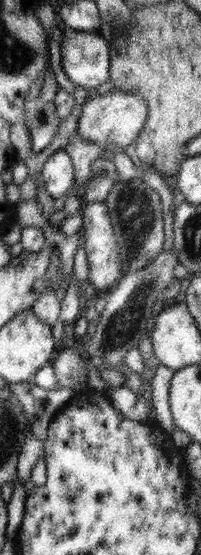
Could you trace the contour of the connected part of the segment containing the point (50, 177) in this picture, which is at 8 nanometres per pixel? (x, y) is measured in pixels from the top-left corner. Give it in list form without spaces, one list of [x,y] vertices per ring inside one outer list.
[[[57,150],[43,165],[41,177],[47,194],[58,199],[67,194],[75,181],[75,168],[65,150]]]

